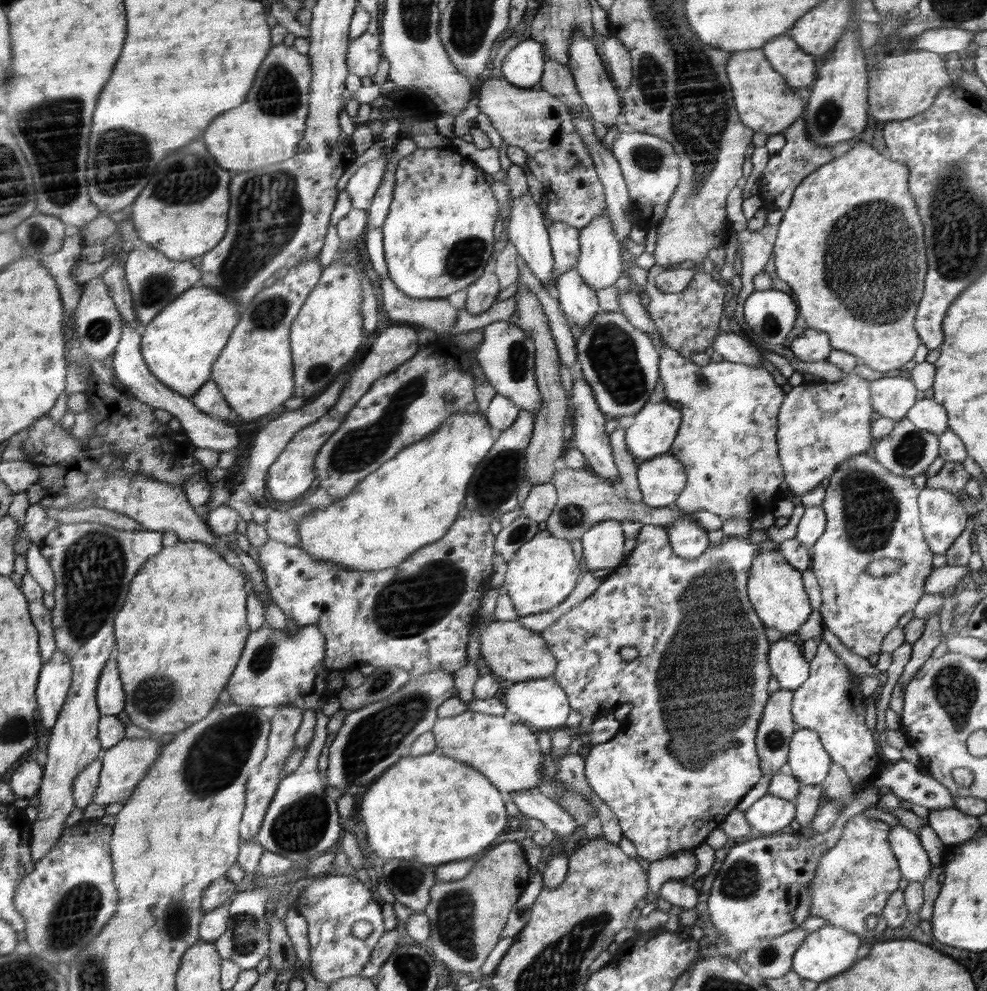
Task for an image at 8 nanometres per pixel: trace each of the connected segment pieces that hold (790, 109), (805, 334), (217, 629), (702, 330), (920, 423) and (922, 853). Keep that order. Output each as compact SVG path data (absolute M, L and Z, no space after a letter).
M762 49L733 52L731 56L731 60L727 63L727 78L734 91L735 106L742 121L745 125L752 127L754 132L760 132L766 136L782 134L783 130L794 124L802 114L802 100L796 96L797 88L788 86L783 76L771 66L770 60Z
M810 327L795 337L788 347L794 352L796 358L804 362L826 360L833 349L825 332Z
M182 540L172 548L164 548L147 564L132 586L128 606L119 612L116 632L120 646L116 655L127 690L125 711L133 724L148 729L157 737L184 732L216 708L220 694L227 690L237 672L251 628L247 622L244 574L228 564L220 550L196 540Z
M655 264L648 270L644 288L651 301L646 308L651 314L653 323L657 326L661 341L667 347L672 347L672 350L691 359L695 354L705 352L706 348L715 344L720 318L722 318L722 308L724 308L724 290L710 276L710 273L698 267L693 274L692 282L682 292L670 294L661 291L656 284L656 278L666 269L664 266Z
M924 398L915 404L906 418L920 430L927 430L937 437L940 436L948 426L946 409L934 399Z
M898 823L892 826L890 845L896 858L899 859L899 869L904 878L909 882L924 884L933 866L919 836L902 823Z

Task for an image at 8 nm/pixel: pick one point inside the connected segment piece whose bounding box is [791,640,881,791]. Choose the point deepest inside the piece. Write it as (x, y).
(829, 700)

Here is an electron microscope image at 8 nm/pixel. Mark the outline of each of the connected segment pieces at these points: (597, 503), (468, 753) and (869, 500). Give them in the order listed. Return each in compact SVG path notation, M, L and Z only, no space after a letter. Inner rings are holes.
M588 468L584 469L562 469L553 474L551 481L558 492L558 505L554 513L546 521L547 531L556 538L564 538L566 541L574 541L583 538L595 525L608 520L637 521L642 525L653 525L670 528L676 520L690 518L690 514L678 509L674 505L663 508L650 508L650 506L628 502L621 493L615 493L610 482L600 479Z
M467 710L456 716L440 718L431 731L439 752L474 767L506 794L531 788L538 789L538 784L544 776L546 777L546 772L536 774L542 766L542 754L536 734L532 734L525 724L518 724L518 720L513 717Z
M866 453L855 454L855 456L848 457L846 461L840 464L838 469L835 470L835 473L831 474L830 482L828 482L828 487L825 489L825 498L821 506L827 514L827 528L823 536L819 538L819 541L817 541L815 546L810 550L810 569L816 575L821 588L821 604L817 609L821 615L824 628L836 635L840 639L840 642L846 645L854 654L858 654L864 658L868 658L871 654L881 653L884 637L898 627L899 620L904 613L910 612L910 610L919 604L920 598L922 598L925 593L926 578L930 577L933 573L932 558L934 558L934 553L928 549L927 538L925 538L923 530L920 530L920 522L918 522L919 504L916 504L916 498L919 498L918 492L920 492L920 488L916 488L910 478L894 474L882 463L878 462L876 458ZM883 559L898 560L898 562L903 562L903 566L898 570L898 573L893 576L882 577L868 573L868 566L870 566L872 562Z

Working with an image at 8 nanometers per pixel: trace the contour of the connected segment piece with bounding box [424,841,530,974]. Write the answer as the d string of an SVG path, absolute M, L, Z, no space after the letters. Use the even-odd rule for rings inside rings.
M506 841L486 852L484 858L476 862L476 868L473 868L466 877L459 881L436 882L430 889L431 899L424 910L431 928L427 947L452 971L465 974L478 971L488 954L498 944L500 936L503 936L510 914L522 896L522 890L529 885L528 880L530 880L530 866L525 859L525 852L522 852L516 841Z

